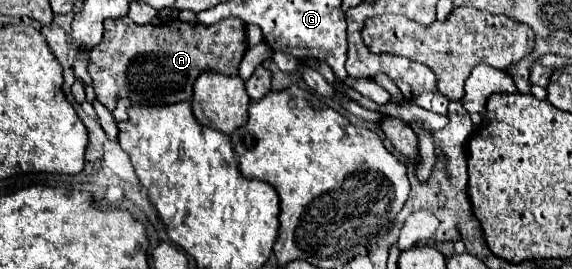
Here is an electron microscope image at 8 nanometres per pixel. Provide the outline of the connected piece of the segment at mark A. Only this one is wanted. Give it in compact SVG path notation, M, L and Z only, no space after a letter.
M128 17L106 19L104 21L104 39L90 51L88 73L92 77L92 87L96 91L96 99L108 109L114 111L116 101L128 97L134 105L174 105L188 101L192 97L192 85L196 77L204 71L222 73L228 77L238 75L238 65L242 61L246 45L246 25L236 19L224 19L212 27L200 23L182 23L182 21L166 21L160 25L136 25Z

